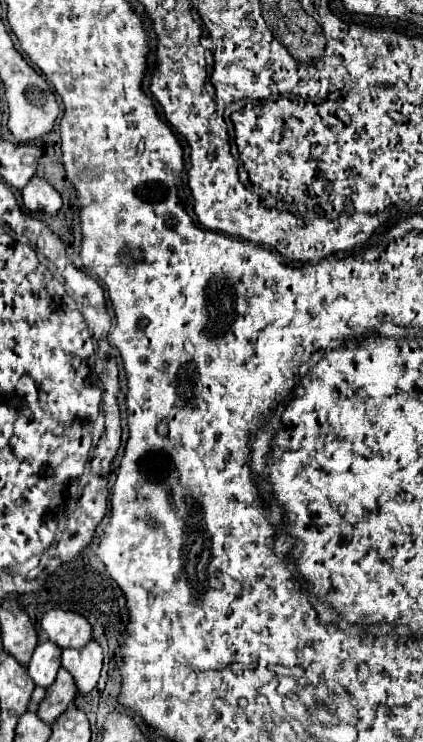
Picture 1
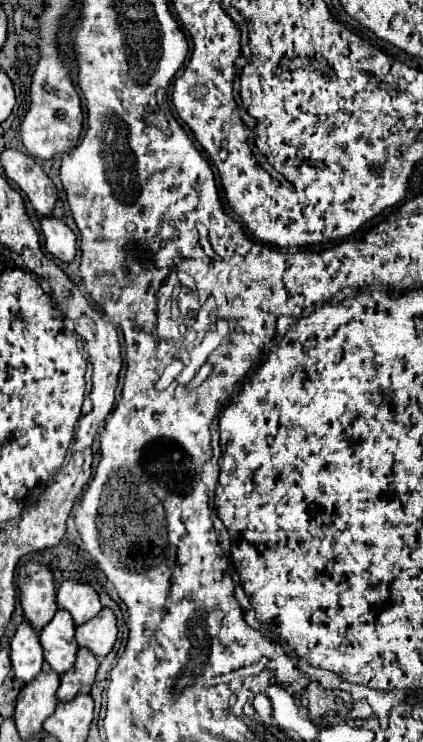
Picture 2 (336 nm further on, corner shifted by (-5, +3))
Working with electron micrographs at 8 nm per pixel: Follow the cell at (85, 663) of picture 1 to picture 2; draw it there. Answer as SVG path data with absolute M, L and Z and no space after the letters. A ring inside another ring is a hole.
M104 607L98 617L88 621L88 625L76 627L76 641L78 647L86 647L98 659L104 659L116 643L116 633L116 617L108 607Z

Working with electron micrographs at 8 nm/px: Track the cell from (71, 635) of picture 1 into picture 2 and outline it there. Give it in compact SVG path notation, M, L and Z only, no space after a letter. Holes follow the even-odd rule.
M64 581L60 585L56 603L72 615L76 627L94 619L102 609L96 591L90 585L76 583L76 581Z

